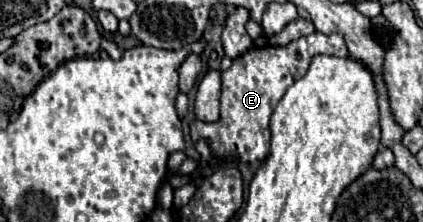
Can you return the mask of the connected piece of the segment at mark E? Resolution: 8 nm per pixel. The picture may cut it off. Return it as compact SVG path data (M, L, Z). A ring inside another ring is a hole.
M320 32L292 40L286 46L252 46L248 52L238 56L232 62L232 68L222 72L222 98L220 98L220 120L218 124L192 122L190 134L192 140L208 140L216 156L236 158L240 162L262 162L270 152L270 116L276 104L282 100L288 86L302 78L314 56L328 54L350 58L350 52L344 44L344 36L326 36ZM260 134L260 140L258 140Z

